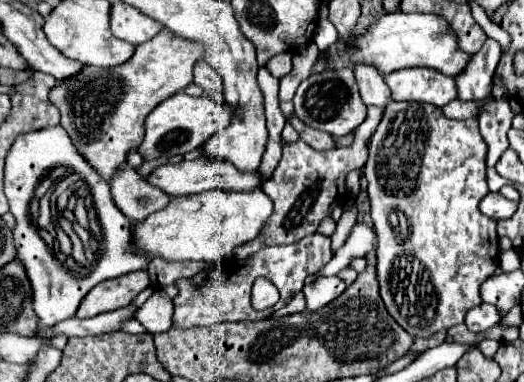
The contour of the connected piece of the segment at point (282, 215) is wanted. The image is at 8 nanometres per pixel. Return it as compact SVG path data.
M369 108L365 122L355 130L353 144L347 148L333 148L327 152L317 152L311 146L307 146L303 140L291 142L291 144L281 140L283 154L281 154L281 160L275 168L275 176L271 176L271 180L263 184L263 190L267 192L267 196L275 204L273 214L265 222L261 234L257 238L253 238L251 242L235 248L233 254L239 260L243 260L243 258L259 252L265 246L293 244L293 242L301 240L303 236L317 232L319 222L323 218L331 216L331 210L343 200L343 194L339 192L339 188L347 190L345 188L347 172L365 166L365 162L367 162L367 140L375 132L379 120L381 120L379 108Z

